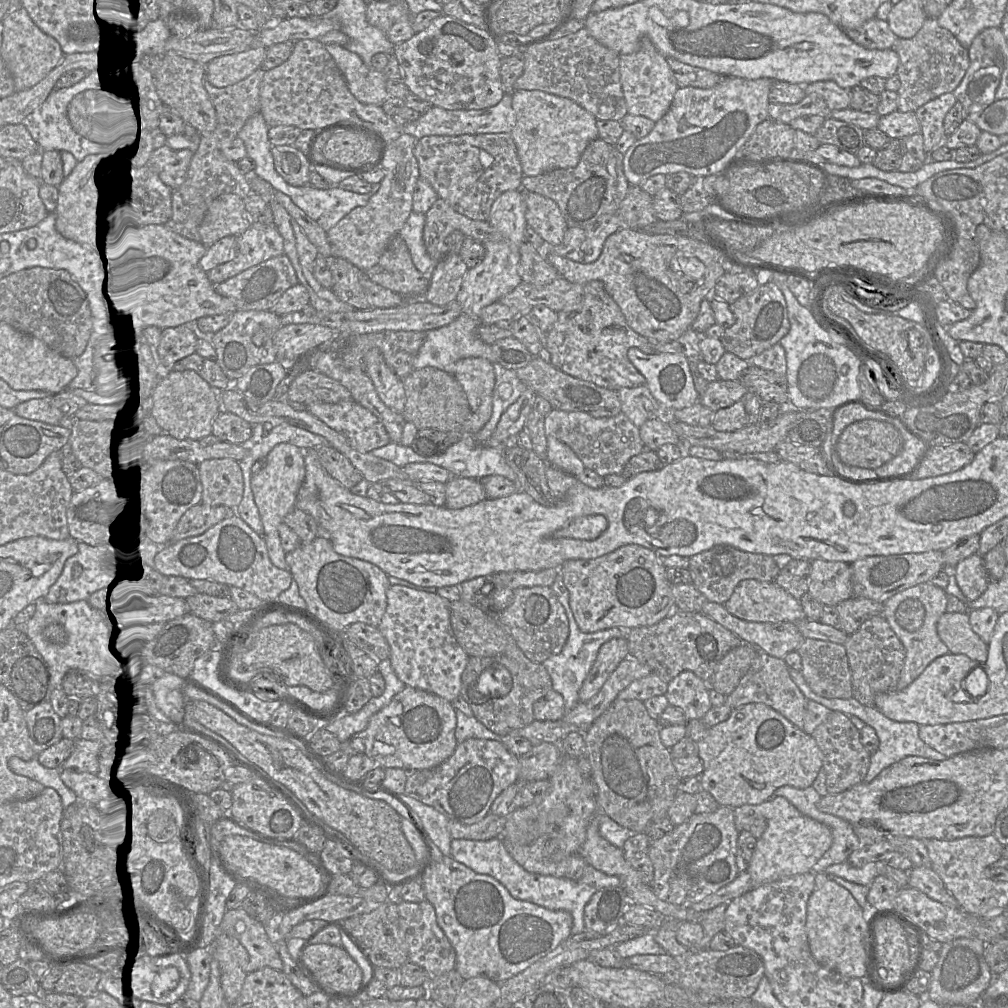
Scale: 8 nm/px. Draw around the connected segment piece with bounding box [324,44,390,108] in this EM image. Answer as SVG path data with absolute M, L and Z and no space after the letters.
M326 44L324 48L334 59L336 65L345 78L351 94L363 104L374 104L382 108L383 102L390 96L386 90L387 78L380 71L367 66L359 55L337 44Z

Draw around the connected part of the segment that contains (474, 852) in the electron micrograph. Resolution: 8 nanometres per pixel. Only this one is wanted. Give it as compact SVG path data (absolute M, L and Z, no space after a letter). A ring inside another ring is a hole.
M499 837L488 840L452 839L451 856L476 873L495 878L515 899L528 901L553 911L569 912L573 919L572 935L585 931L584 908L592 895L603 888L621 886L619 877L607 875L589 864L578 880L530 873L512 858Z

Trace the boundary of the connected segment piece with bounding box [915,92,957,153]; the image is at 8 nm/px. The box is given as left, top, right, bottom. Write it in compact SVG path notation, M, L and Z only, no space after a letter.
M949 92L927 102L915 111L921 125L926 153L931 153L935 148L944 145L944 119L956 101L954 94Z

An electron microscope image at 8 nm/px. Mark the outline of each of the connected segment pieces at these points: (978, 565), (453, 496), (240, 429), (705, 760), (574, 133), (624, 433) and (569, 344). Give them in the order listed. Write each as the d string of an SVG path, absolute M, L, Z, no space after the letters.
M977 553L960 561L951 573L955 575L960 590L970 601L978 599L990 583L984 559Z
M454 477L446 483L446 508L460 509L485 499L486 493L479 479Z
M221 410L213 422L212 435L219 438L220 442L243 444L252 433L253 425L225 410Z
M749 703L732 709L726 721L709 728L707 734L697 742L696 755L703 764L699 777L701 789L710 793L720 806L732 809L773 799L775 790L782 786L808 788L823 765L822 753L815 739L763 703Z
M515 90L512 106L516 113L516 124L511 132L524 176L537 176L555 169L577 166L587 146L599 137L597 118L575 101L540 90Z
M553 409L545 416L547 437L554 437L569 446L587 469L605 477L621 474L627 462L645 450L639 428L622 412L613 417L595 418L582 411Z
M601 281L586 283L581 301L562 309L558 320L543 335L545 356L554 367L616 392L621 388L634 388L646 383L645 377L629 360L630 348L656 354L654 344L629 326L620 307L605 291Z

